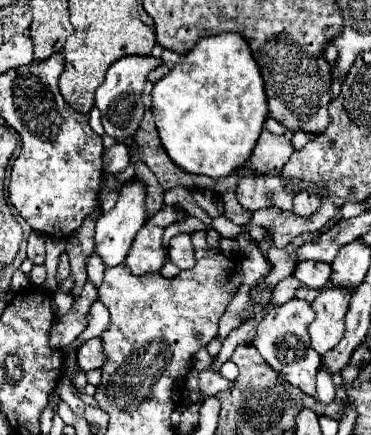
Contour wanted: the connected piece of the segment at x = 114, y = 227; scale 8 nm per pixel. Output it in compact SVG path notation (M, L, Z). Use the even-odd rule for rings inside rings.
M135 180L133 184L121 188L115 208L109 212L103 212L103 216L97 220L95 250L103 258L105 268L123 264L127 250L131 248L131 242L133 242L135 234L139 232L139 228L145 224L145 220L147 220L147 216L145 216L145 184L141 180Z

